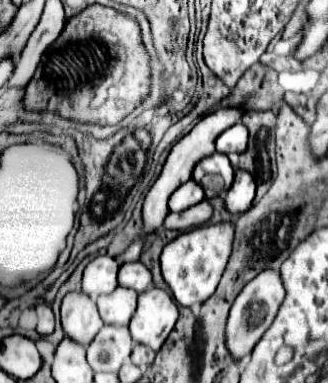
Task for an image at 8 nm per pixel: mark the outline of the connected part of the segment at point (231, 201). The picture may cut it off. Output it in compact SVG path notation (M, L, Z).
M235 170L233 186L225 196L225 206L229 212L245 212L255 198L255 182L247 170Z

